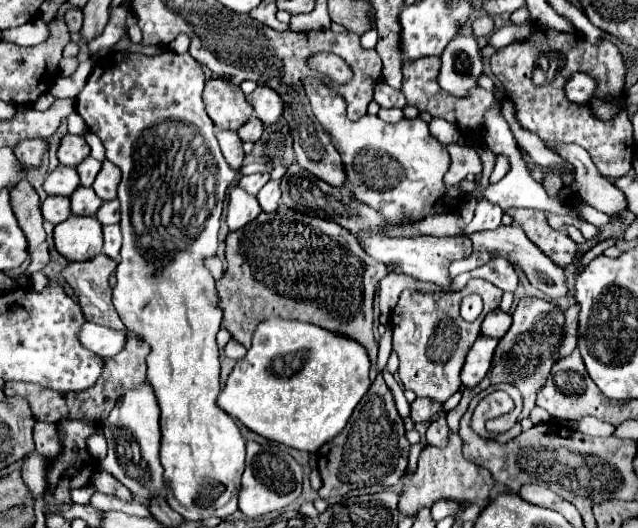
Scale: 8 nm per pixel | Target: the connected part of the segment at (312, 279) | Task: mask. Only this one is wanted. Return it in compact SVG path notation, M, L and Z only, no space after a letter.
M280 205L274 213L260 213L252 223L238 231L230 231L226 237L226 261L228 269L220 281L216 281L218 305L222 309L222 327L230 331L230 335L240 341L246 349L250 347L250 339L254 327L270 315L284 319L298 319L312 325L318 325L330 333L354 339L360 343L371 362L376 362L378 343L372 335L372 299L376 293L376 285L382 277L388 275L384 265L378 265L364 249L354 241L354 235L334 221L308 217L286 205Z

